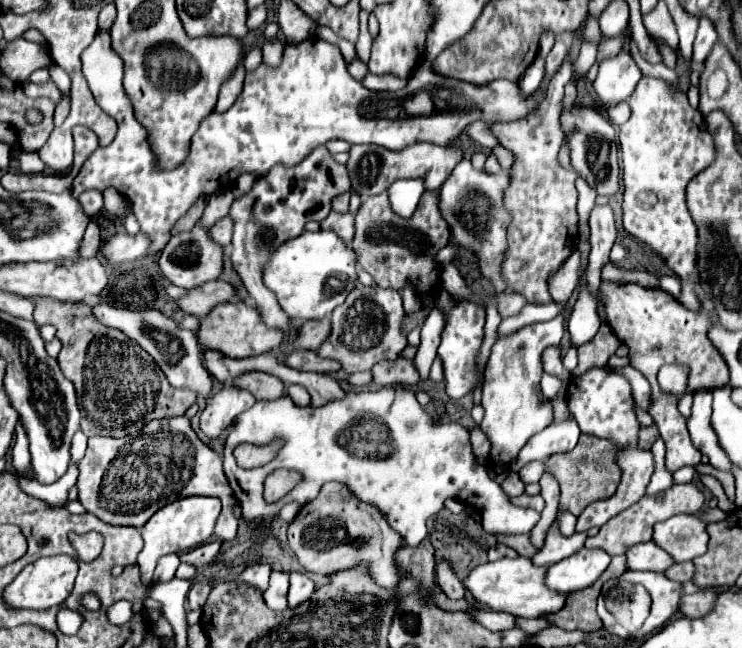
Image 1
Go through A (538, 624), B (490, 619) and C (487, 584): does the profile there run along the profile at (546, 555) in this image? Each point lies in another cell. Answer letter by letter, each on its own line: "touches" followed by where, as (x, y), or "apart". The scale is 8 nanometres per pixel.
A: apart
B: apart
C: touches (539, 564)

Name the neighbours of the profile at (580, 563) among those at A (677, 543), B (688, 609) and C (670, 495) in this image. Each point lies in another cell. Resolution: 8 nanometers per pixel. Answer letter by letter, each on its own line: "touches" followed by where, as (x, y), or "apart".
A: apart
B: apart
C: touches (599, 548)

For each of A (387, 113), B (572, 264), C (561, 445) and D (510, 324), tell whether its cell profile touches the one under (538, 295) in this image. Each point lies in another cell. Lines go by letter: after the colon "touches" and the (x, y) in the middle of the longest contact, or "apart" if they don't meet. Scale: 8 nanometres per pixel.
A: touches (518, 118)
B: touches (554, 272)
C: apart
D: touches (540, 302)

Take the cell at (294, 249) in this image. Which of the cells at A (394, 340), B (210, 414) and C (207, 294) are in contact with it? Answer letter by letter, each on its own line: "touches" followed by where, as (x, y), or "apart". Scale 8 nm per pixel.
A: touches (344, 300)
B: apart
C: apart

